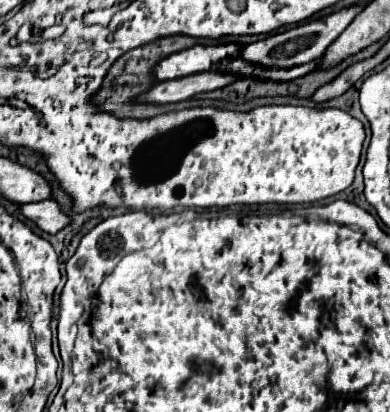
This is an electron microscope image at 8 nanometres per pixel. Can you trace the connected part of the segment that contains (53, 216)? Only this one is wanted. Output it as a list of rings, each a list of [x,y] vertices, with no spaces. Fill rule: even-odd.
[[[55,200],[21,204],[21,212],[25,218],[35,222],[43,232],[49,232],[49,234],[57,234],[71,222],[69,214]]]

